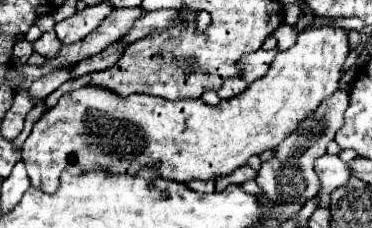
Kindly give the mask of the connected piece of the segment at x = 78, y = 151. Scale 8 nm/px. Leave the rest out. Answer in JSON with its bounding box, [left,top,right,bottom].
[21,23,349,193]

